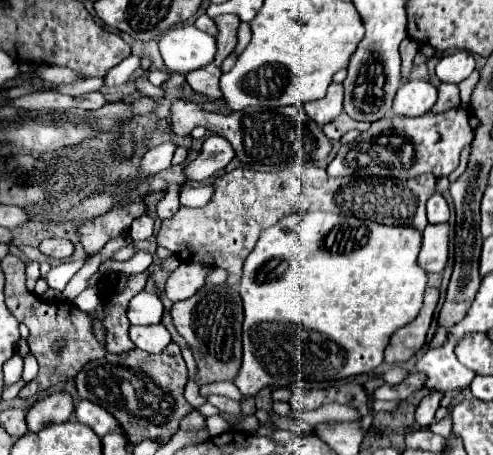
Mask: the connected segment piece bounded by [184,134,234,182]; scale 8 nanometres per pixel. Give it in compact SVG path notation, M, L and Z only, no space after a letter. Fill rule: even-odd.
M212 134L210 138L206 138L200 156L186 166L184 174L188 180L204 182L208 178L214 178L218 170L224 170L232 158L234 158L234 148L230 146L230 142L224 140L222 136Z

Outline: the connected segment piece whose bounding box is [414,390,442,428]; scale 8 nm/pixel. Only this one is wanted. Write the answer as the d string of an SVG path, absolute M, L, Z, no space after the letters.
M436 390L430 392L430 394L426 394L426 396L422 398L422 402L418 404L416 414L414 414L418 426L428 428L428 426L434 422L434 414L436 414L436 410L438 410L440 398L442 398L442 392L436 392Z

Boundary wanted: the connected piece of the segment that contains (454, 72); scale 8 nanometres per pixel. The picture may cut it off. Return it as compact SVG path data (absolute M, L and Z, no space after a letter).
M456 50L456 52L440 58L440 62L436 64L436 76L440 78L440 82L458 84L474 72L474 66L476 66L476 62L470 52Z

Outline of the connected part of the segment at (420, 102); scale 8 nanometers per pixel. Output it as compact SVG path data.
M410 80L402 84L394 96L394 112L398 116L422 116L436 102L436 88L426 80Z

